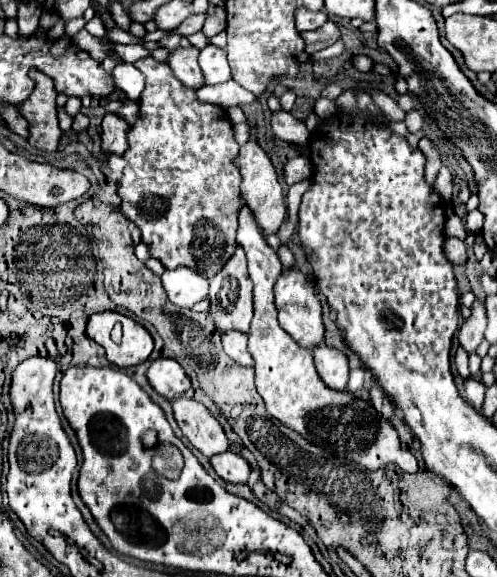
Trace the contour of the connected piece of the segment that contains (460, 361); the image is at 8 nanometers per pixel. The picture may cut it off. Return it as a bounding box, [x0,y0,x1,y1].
[455,346,471,378]

